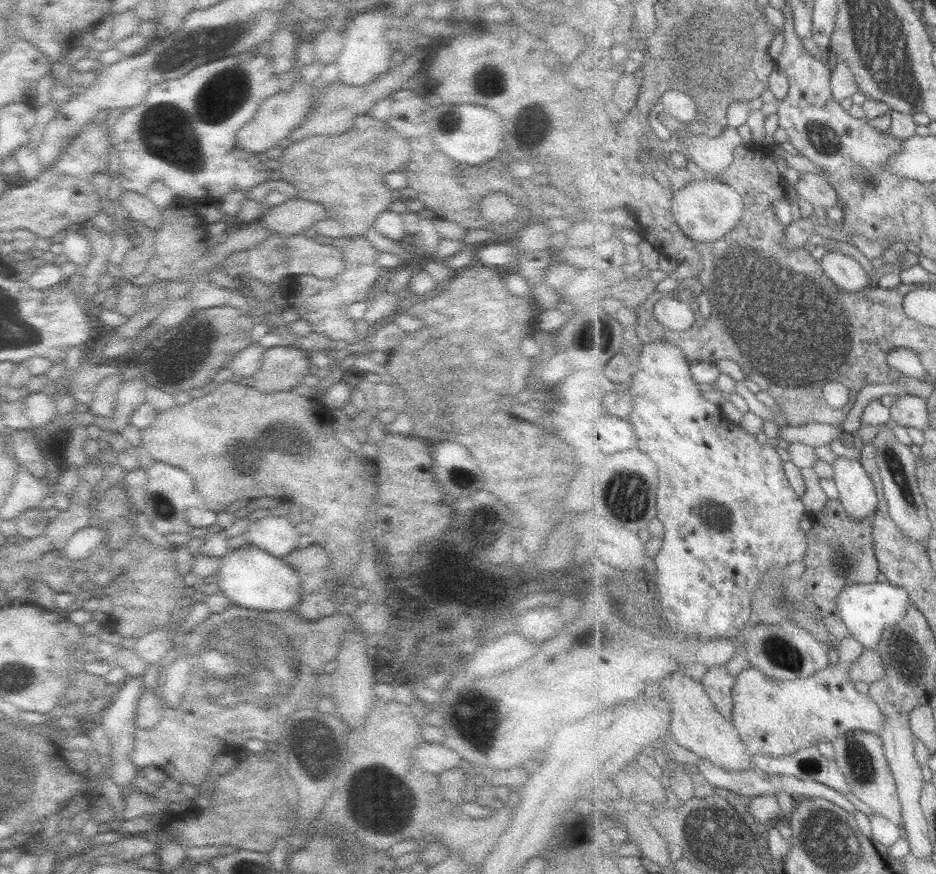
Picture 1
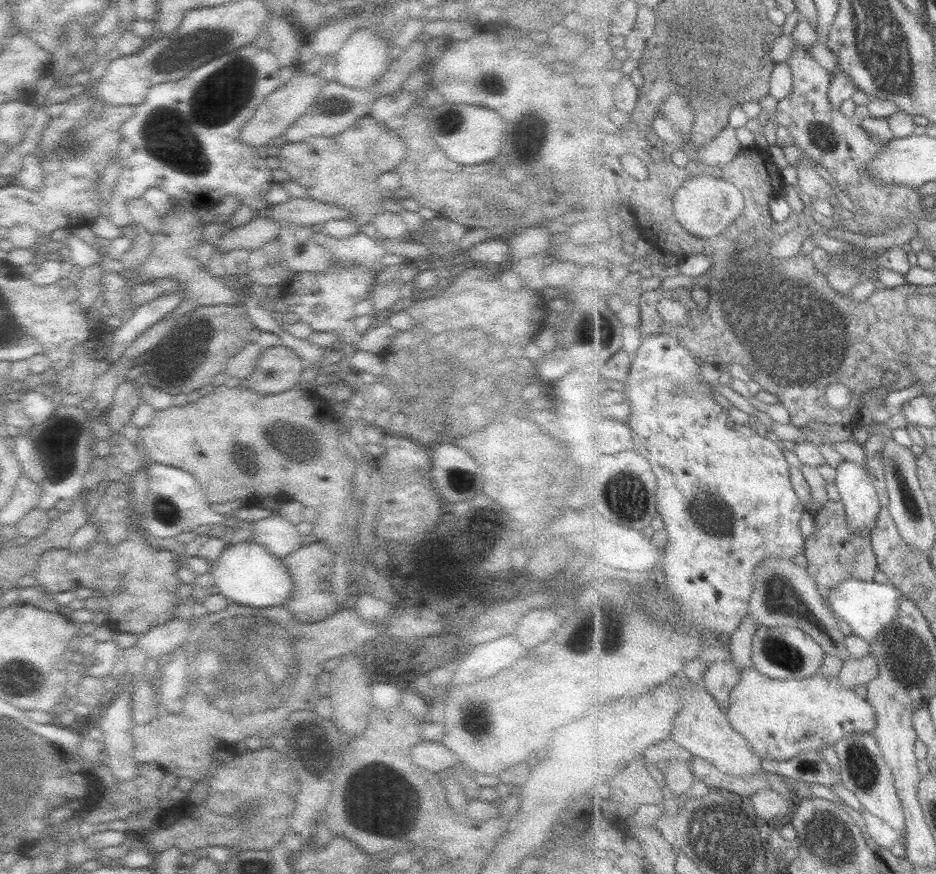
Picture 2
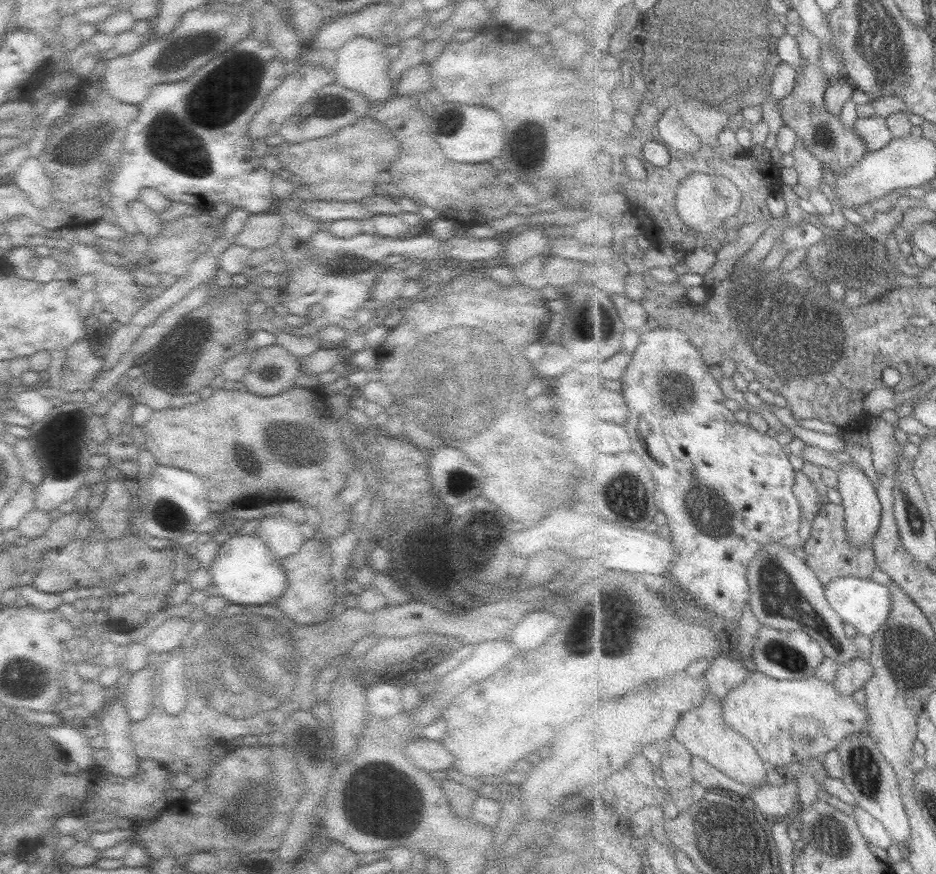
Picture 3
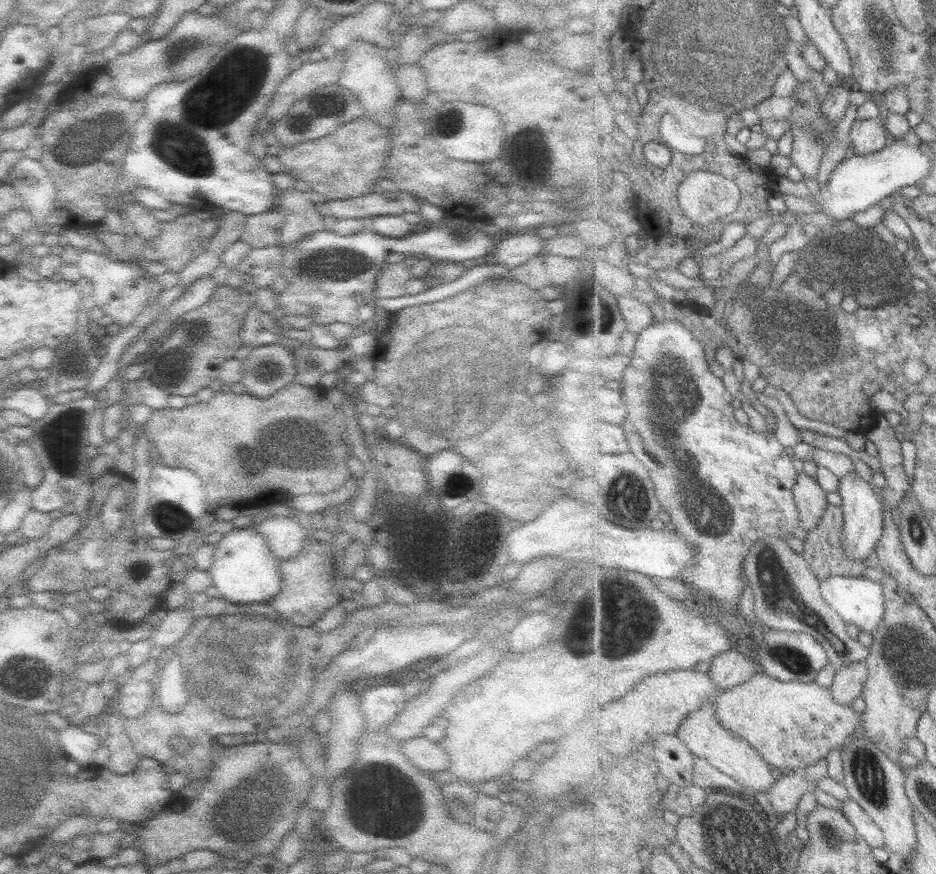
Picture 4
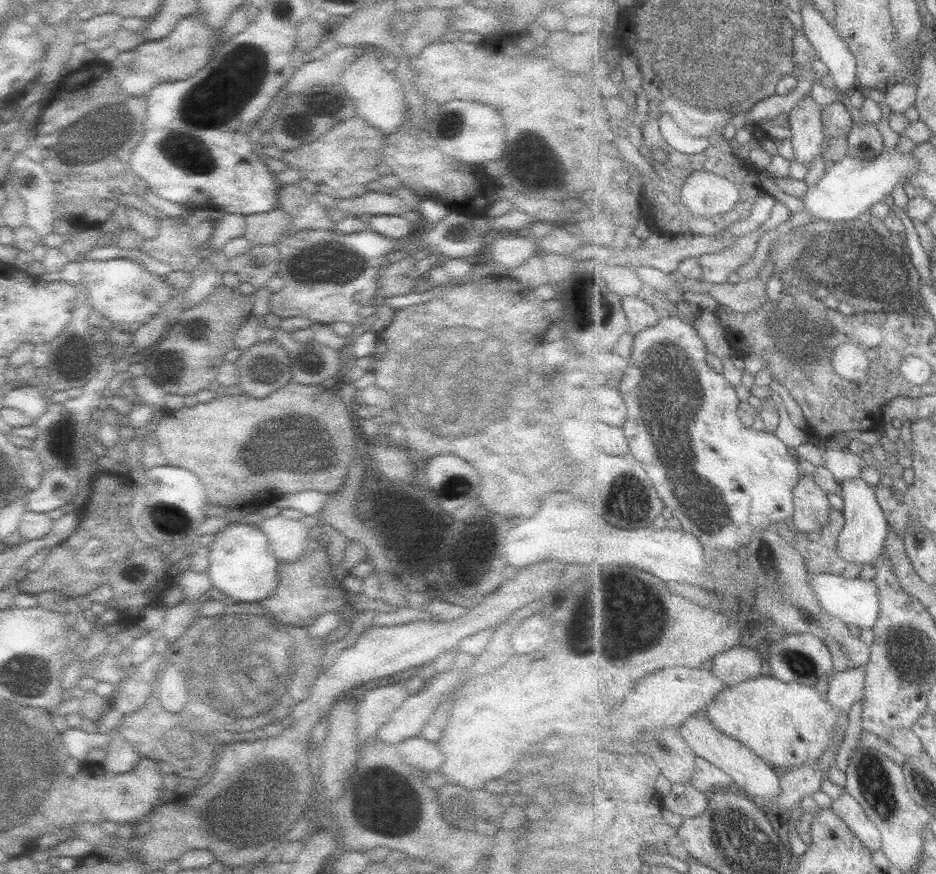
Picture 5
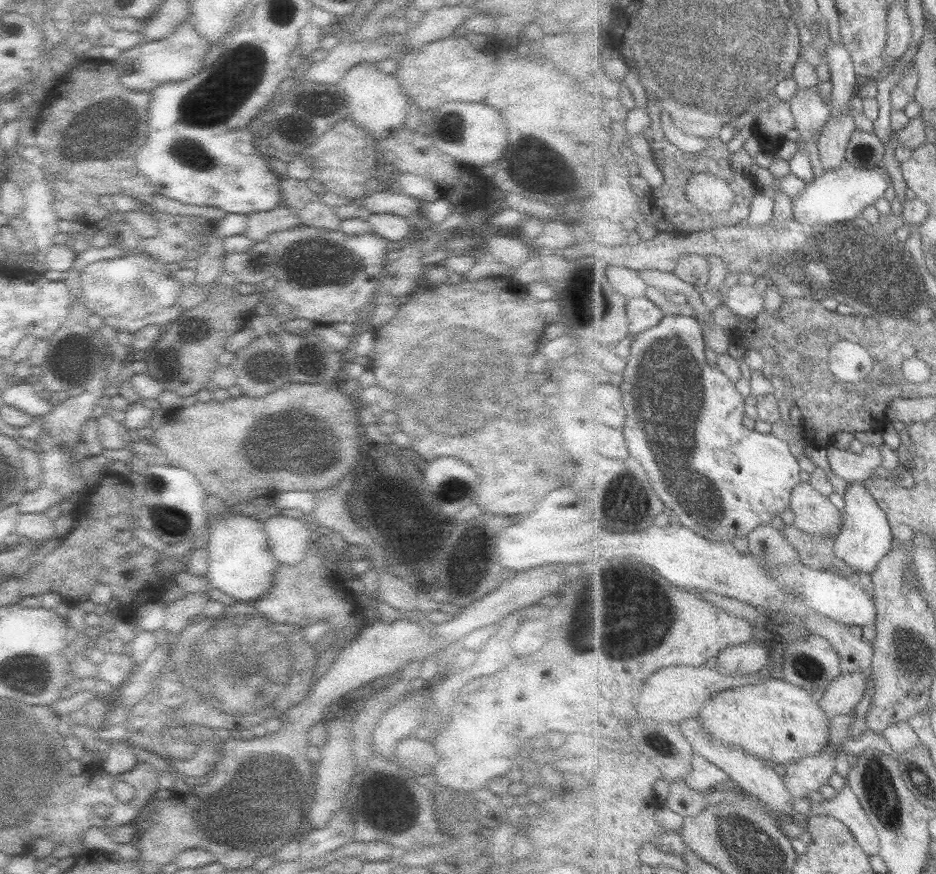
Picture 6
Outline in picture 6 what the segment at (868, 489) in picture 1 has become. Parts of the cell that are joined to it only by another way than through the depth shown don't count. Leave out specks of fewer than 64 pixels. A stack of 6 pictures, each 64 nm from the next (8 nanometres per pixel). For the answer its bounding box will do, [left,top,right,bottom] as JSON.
[835,483,895,575]

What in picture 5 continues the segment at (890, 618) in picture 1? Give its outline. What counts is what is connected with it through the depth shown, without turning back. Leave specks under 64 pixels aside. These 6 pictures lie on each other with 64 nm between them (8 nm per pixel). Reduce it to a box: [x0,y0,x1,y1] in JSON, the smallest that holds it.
[808,574,880,629]

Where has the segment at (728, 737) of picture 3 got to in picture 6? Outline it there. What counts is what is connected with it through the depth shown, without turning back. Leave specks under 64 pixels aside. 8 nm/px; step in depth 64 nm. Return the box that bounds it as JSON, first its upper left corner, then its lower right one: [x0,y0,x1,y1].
[681,718,795,816]

